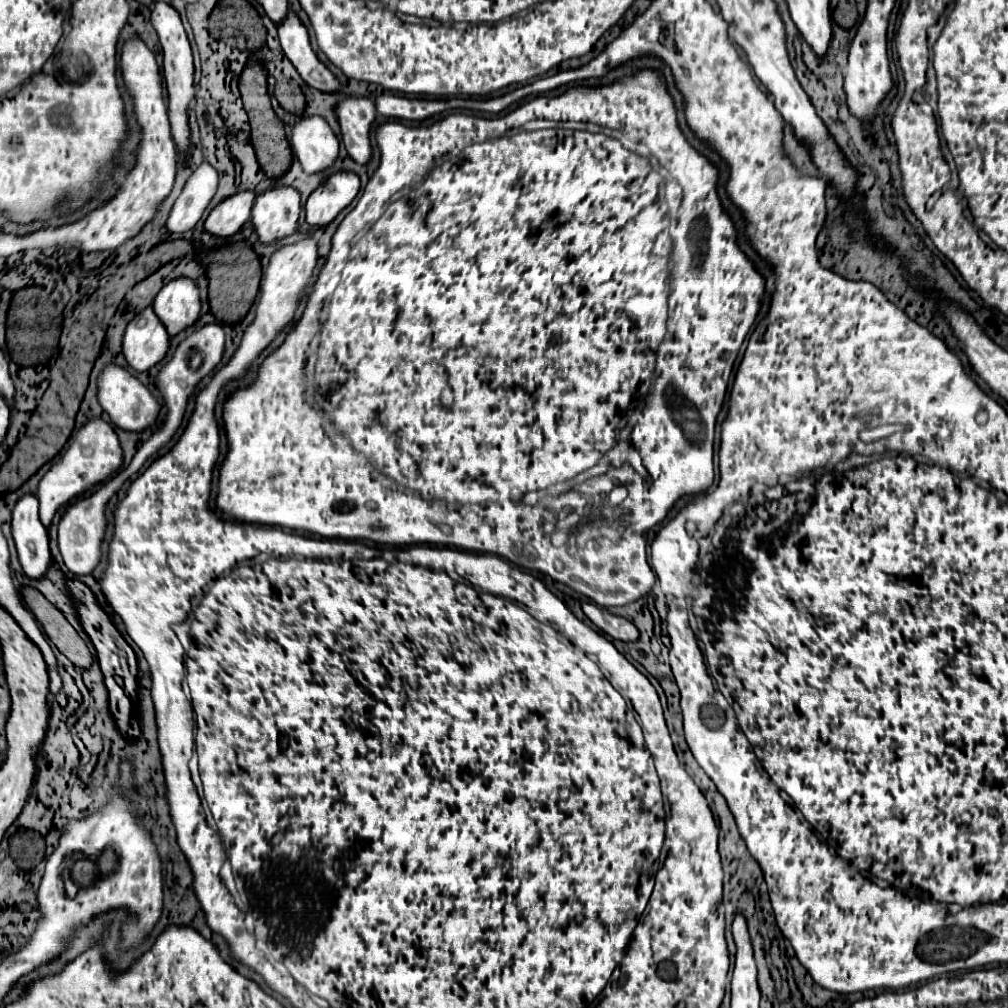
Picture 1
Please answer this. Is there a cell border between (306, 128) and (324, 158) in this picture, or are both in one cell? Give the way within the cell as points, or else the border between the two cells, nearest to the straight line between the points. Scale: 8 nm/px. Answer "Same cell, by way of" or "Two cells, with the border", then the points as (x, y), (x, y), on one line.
Same cell, by way of (320, 153)

